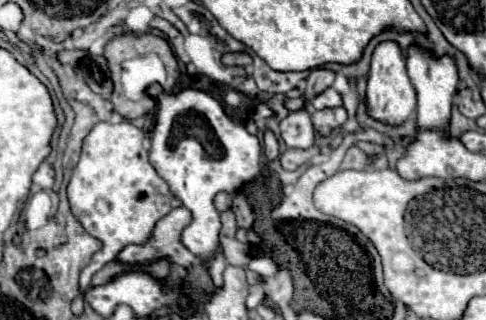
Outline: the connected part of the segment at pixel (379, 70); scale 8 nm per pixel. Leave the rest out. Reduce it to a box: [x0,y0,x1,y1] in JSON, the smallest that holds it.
[366,41,416,125]

